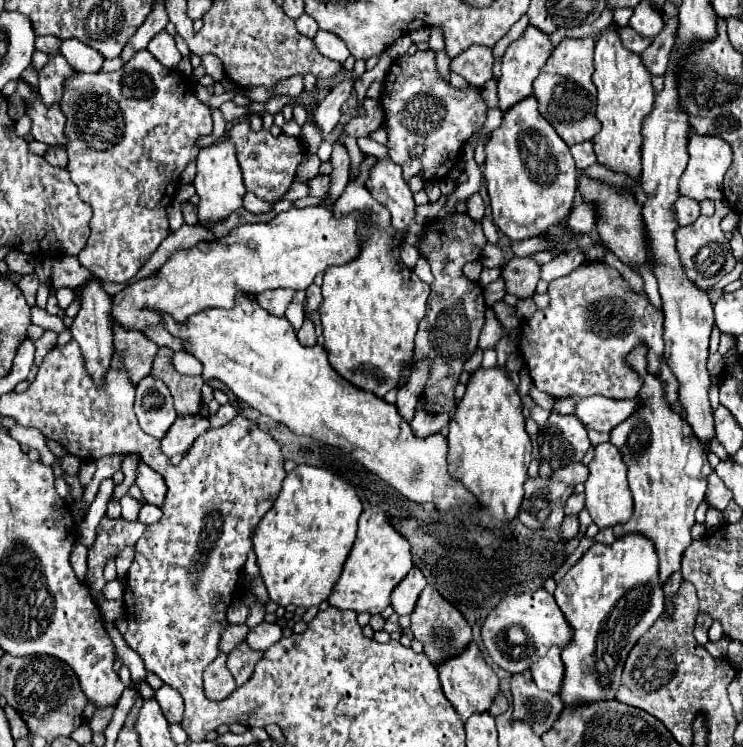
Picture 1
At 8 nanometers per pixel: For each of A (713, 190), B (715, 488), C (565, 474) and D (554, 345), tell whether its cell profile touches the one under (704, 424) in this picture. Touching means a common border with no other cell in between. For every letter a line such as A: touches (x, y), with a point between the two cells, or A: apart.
A: touches (686, 165)
B: apart
C: apart
D: touches (662, 333)

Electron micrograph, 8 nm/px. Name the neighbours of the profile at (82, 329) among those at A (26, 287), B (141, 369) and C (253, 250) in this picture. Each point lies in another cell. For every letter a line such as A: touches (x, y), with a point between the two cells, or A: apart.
A: apart
B: touches (112, 334)
C: touches (111, 307)

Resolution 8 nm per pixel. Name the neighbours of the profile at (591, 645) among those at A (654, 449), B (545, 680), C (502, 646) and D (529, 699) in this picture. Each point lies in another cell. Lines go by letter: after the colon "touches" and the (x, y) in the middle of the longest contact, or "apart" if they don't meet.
A: touches (654, 550)
B: touches (563, 670)
C: touches (564, 618)
D: touches (560, 700)

